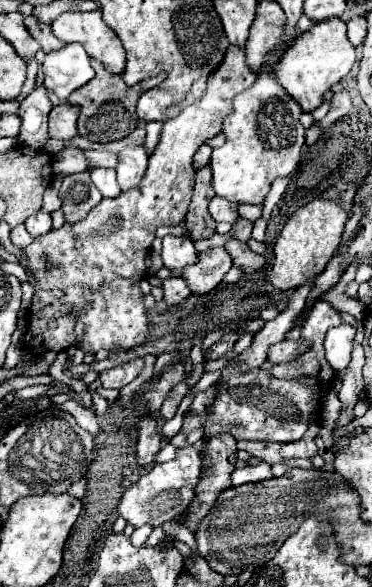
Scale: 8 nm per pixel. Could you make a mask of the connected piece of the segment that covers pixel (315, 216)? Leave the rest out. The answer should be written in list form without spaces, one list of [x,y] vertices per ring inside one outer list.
[[[312,200],[310,204],[298,208],[274,242],[276,260],[272,266],[272,286],[286,292],[298,288],[298,284],[304,284],[306,280],[316,278],[326,268],[332,254],[338,250],[346,220],[348,214],[330,200]]]

